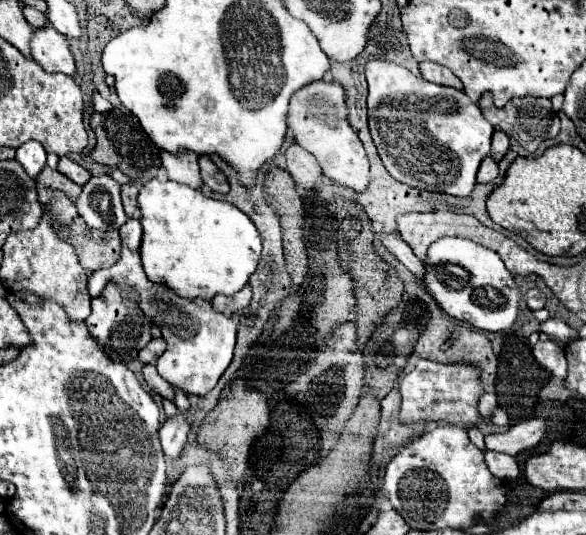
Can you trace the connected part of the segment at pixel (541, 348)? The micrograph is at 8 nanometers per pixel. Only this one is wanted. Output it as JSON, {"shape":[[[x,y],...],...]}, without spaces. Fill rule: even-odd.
{"shape":[[[537,341],[537,345],[533,347],[533,355],[539,361],[539,365],[543,365],[553,375],[557,375],[557,377],[565,377],[567,375],[565,353],[553,341]]]}

